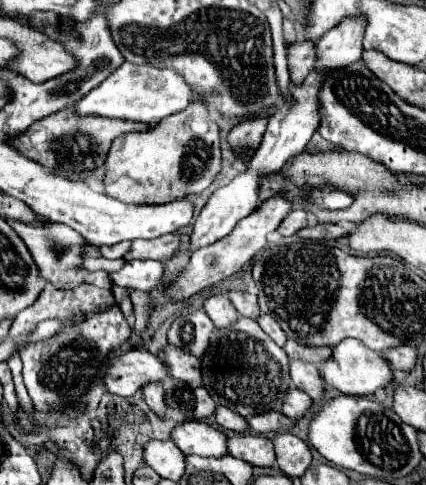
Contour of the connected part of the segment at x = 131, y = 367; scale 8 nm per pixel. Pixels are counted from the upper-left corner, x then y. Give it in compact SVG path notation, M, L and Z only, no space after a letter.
M128 350L122 356L112 356L102 382L110 394L132 396L142 390L146 382L164 380L166 376L168 372L158 356L146 350Z

